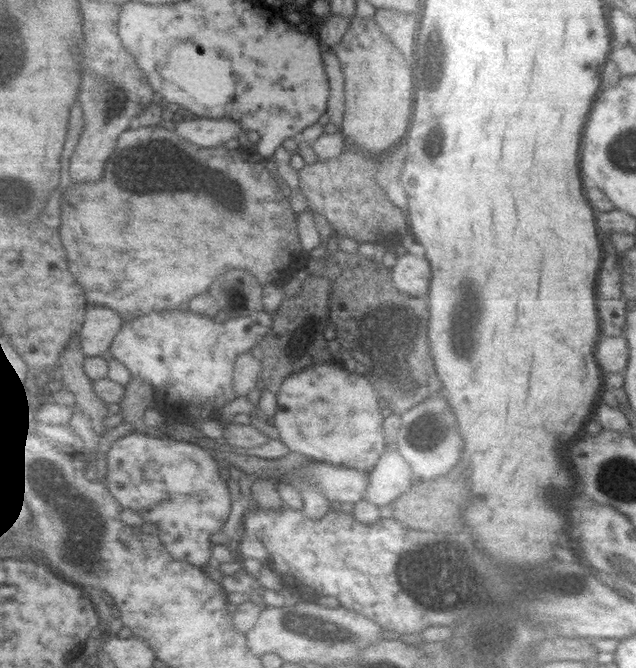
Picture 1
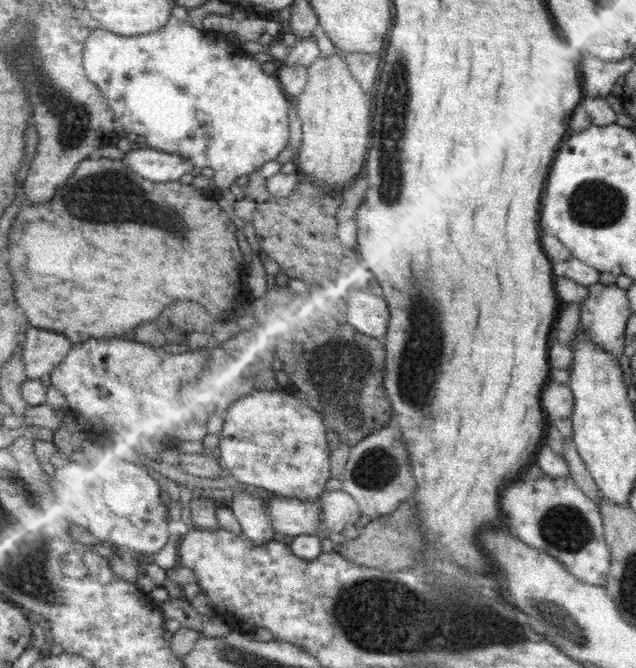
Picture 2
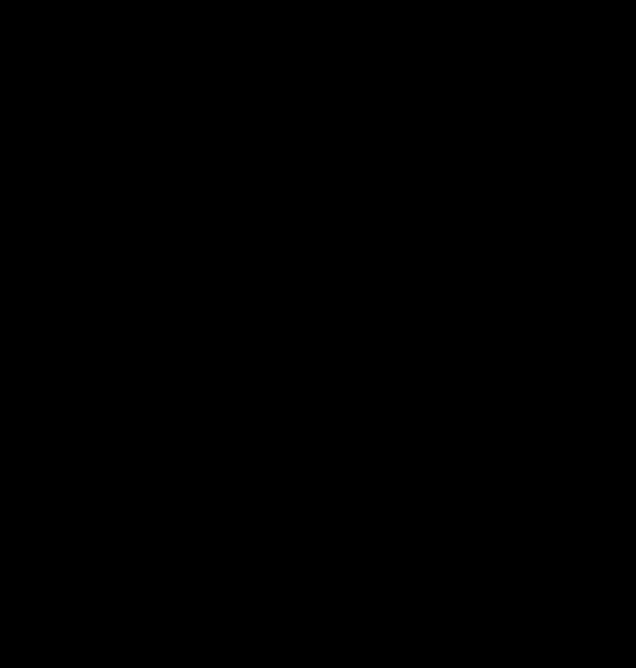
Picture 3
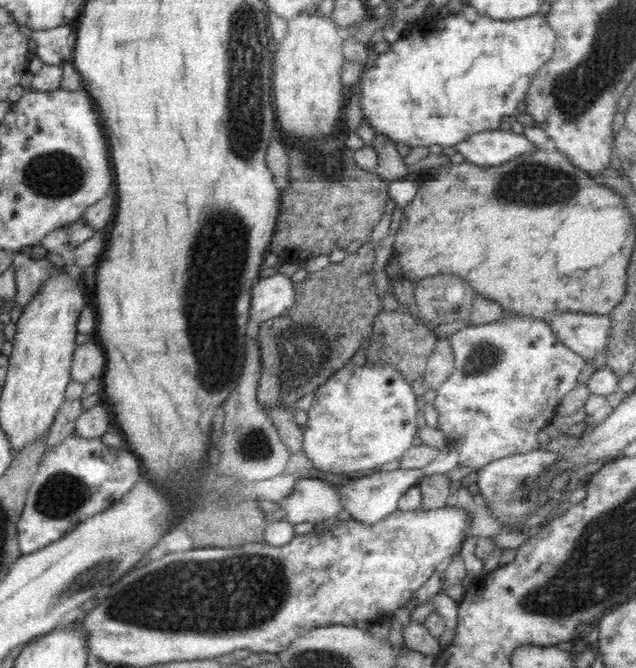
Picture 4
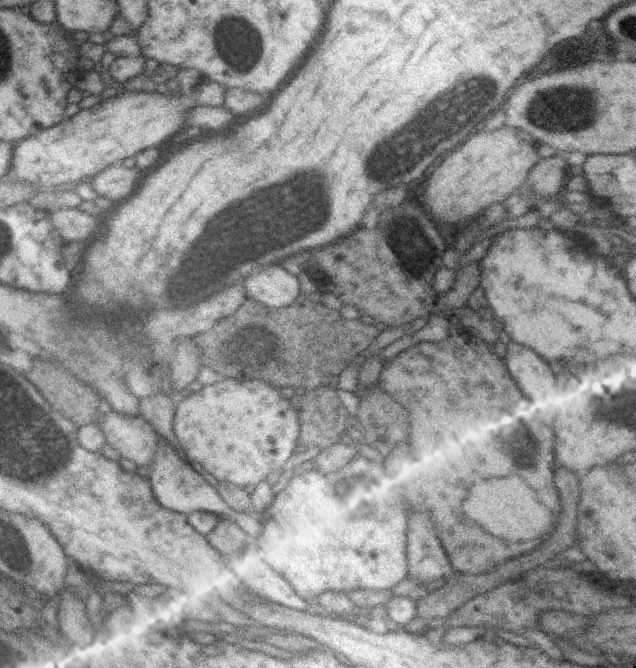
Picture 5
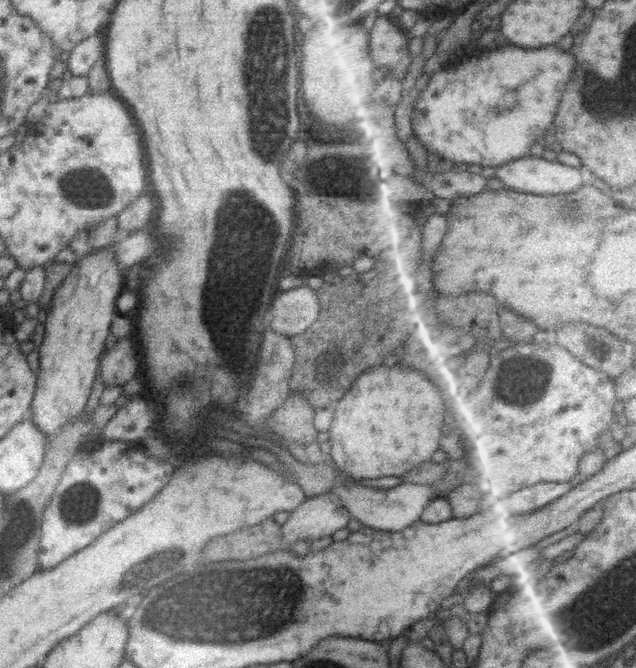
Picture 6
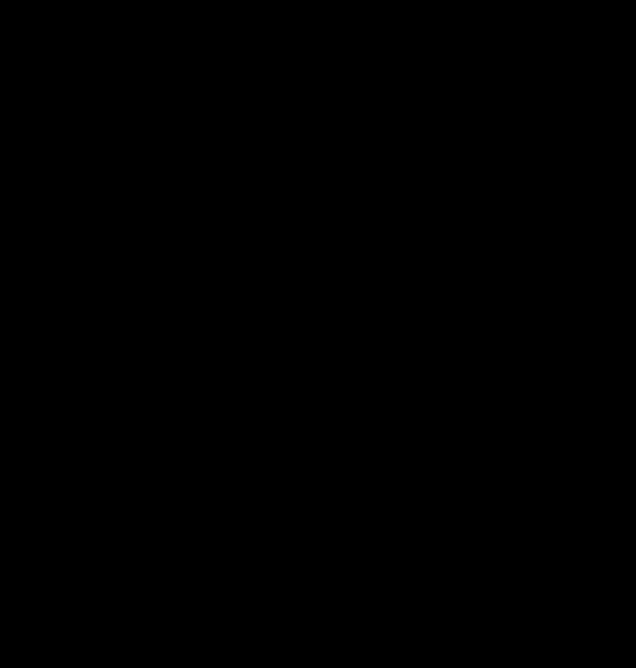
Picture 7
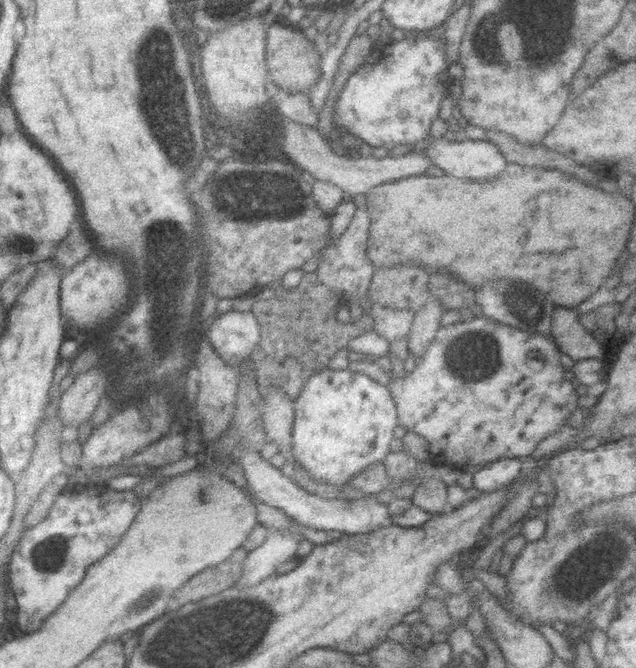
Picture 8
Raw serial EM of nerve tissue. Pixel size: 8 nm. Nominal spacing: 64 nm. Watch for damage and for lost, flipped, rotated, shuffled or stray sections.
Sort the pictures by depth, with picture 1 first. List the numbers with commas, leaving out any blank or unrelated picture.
1, 2, 4, 5, 6, 8

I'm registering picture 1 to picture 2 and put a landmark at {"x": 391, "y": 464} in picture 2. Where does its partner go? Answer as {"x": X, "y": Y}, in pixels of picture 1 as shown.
{"x": 444, "y": 423}

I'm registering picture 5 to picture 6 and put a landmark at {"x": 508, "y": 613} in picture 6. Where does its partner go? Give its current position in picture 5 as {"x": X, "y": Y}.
{"x": 154, "y": 644}

